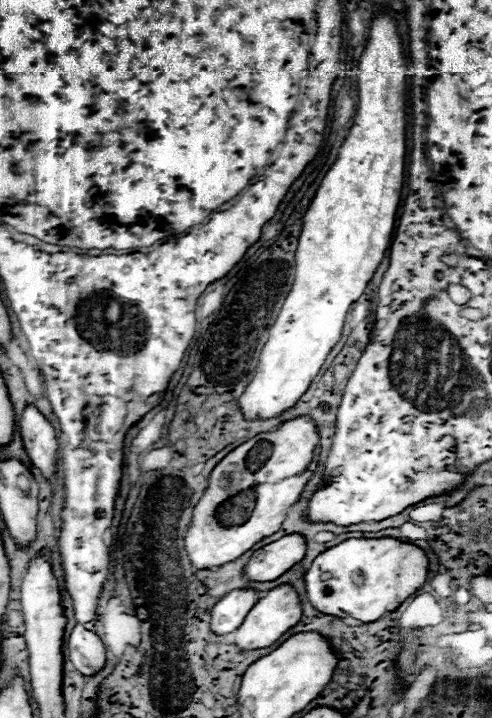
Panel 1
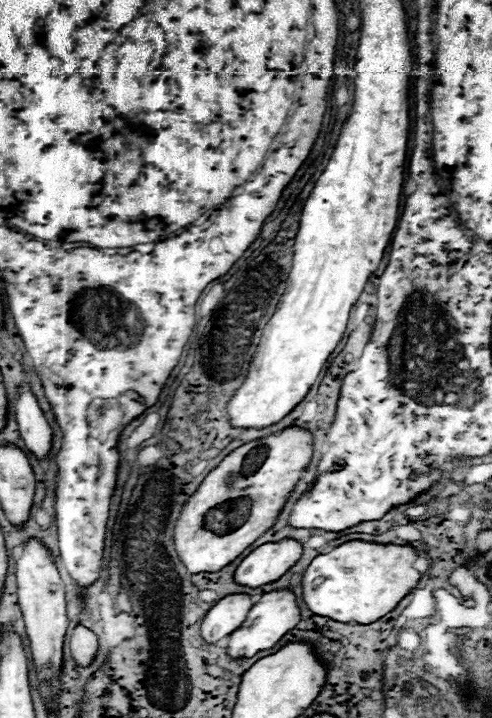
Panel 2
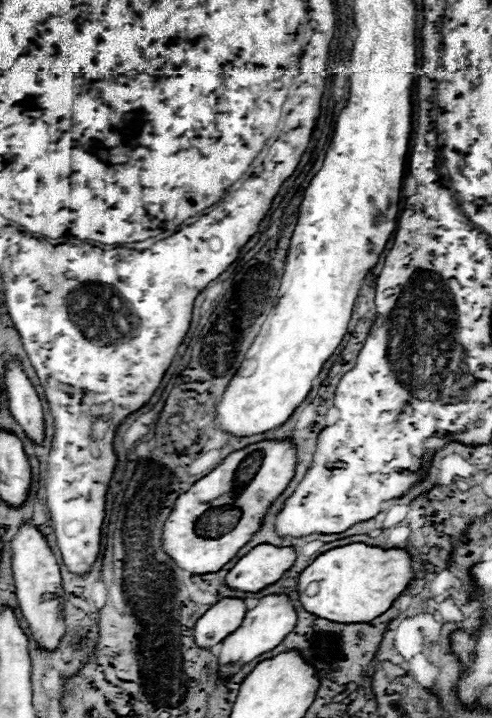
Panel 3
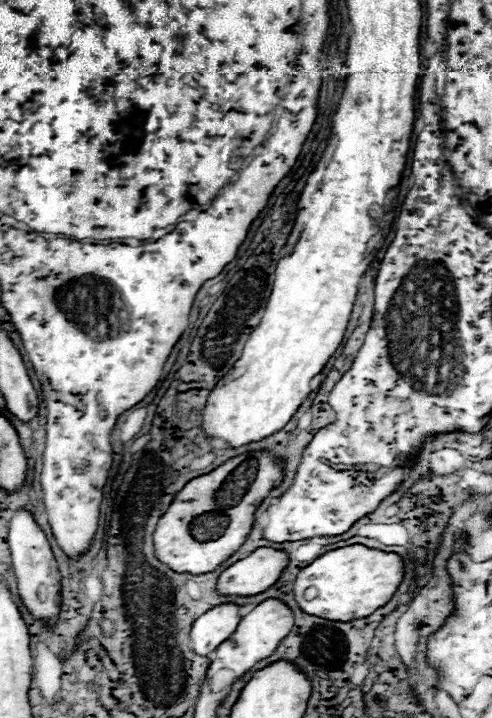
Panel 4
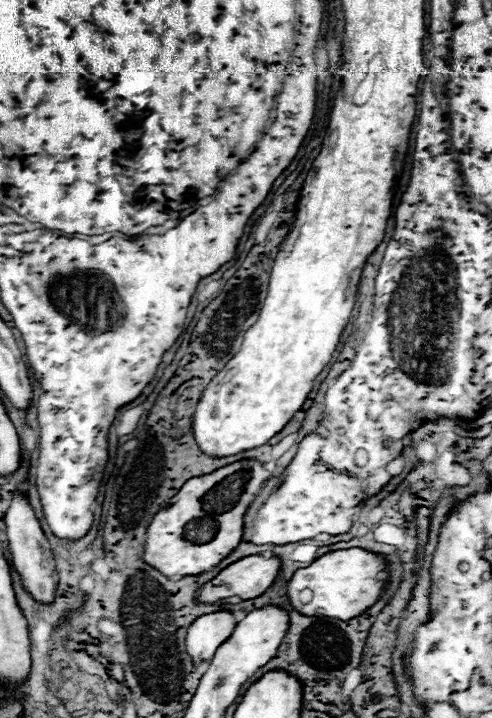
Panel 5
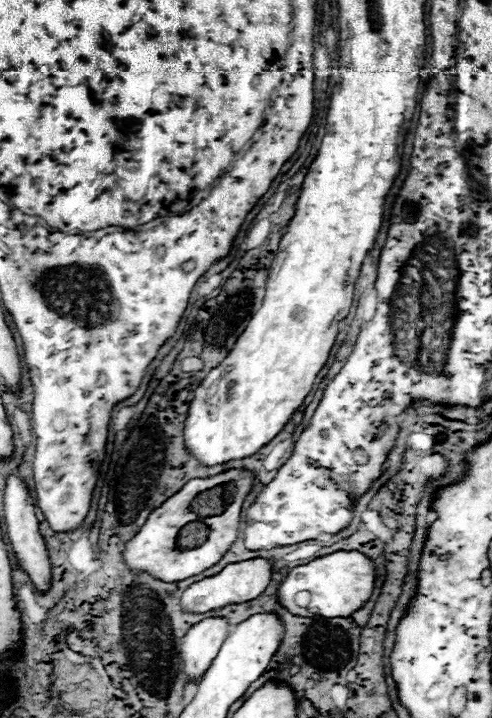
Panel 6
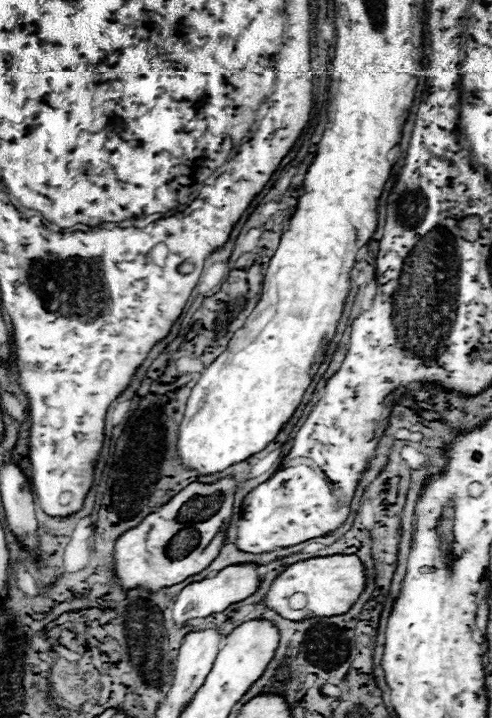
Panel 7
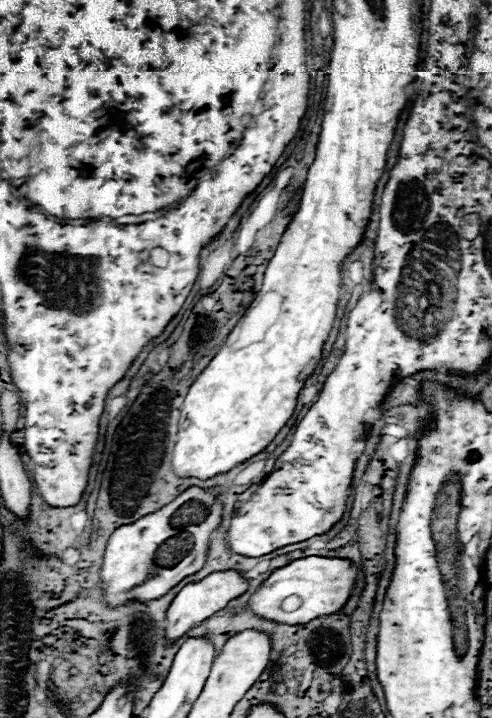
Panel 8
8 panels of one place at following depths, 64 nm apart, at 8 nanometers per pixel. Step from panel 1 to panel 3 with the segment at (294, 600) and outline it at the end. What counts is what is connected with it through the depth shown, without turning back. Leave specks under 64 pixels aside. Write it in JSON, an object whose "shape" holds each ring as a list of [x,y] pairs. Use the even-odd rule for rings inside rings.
{"shape":[[[268,594],[264,598],[260,598],[258,606],[248,610],[240,628],[236,632],[232,632],[232,636],[226,636],[220,648],[220,672],[224,676],[232,676],[240,670],[242,664],[252,662],[256,656],[270,652],[272,648],[276,648],[286,634],[290,634],[294,630],[298,622],[298,614],[292,606],[292,600],[286,594]]]}

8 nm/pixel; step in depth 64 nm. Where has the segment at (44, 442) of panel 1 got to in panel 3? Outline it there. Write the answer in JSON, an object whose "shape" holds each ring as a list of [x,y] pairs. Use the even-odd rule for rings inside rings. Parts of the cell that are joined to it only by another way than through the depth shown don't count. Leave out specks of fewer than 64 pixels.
{"shape":[[[14,360],[6,372],[4,392],[10,402],[10,412],[16,418],[16,422],[22,426],[26,436],[36,444],[42,444],[44,440],[42,402],[36,390],[32,388],[30,380],[26,378],[24,370],[20,368],[18,360]]]}

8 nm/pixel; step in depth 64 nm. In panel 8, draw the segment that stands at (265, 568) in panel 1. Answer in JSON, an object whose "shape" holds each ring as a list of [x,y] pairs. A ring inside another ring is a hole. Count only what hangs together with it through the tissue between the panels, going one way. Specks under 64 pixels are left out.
{"shape":[[[224,570],[224,572],[212,572],[210,576],[206,576],[200,582],[194,584],[186,584],[178,596],[174,598],[174,602],[168,608],[168,628],[166,628],[166,636],[170,640],[178,640],[180,636],[184,636],[198,620],[206,620],[208,616],[212,616],[214,612],[222,610],[230,600],[242,596],[248,590],[248,582],[244,578],[242,572],[238,570]]]}

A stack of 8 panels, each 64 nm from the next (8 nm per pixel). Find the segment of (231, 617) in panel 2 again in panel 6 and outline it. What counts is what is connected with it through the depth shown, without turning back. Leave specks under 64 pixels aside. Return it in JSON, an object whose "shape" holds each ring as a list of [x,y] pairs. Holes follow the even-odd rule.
{"shape":[[[204,618],[186,632],[182,644],[182,662],[184,672],[190,678],[202,678],[216,658],[228,632],[230,626],[226,618]]]}

